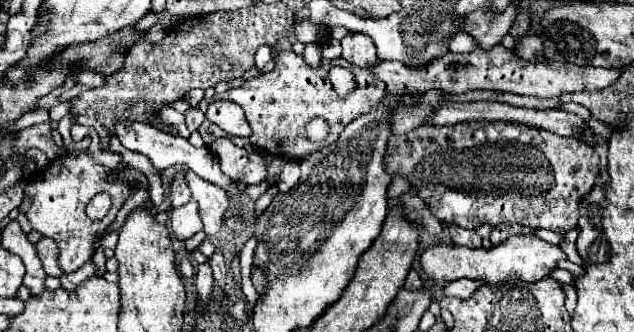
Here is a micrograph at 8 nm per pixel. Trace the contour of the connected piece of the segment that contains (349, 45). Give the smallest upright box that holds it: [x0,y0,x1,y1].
[341,32,379,68]

